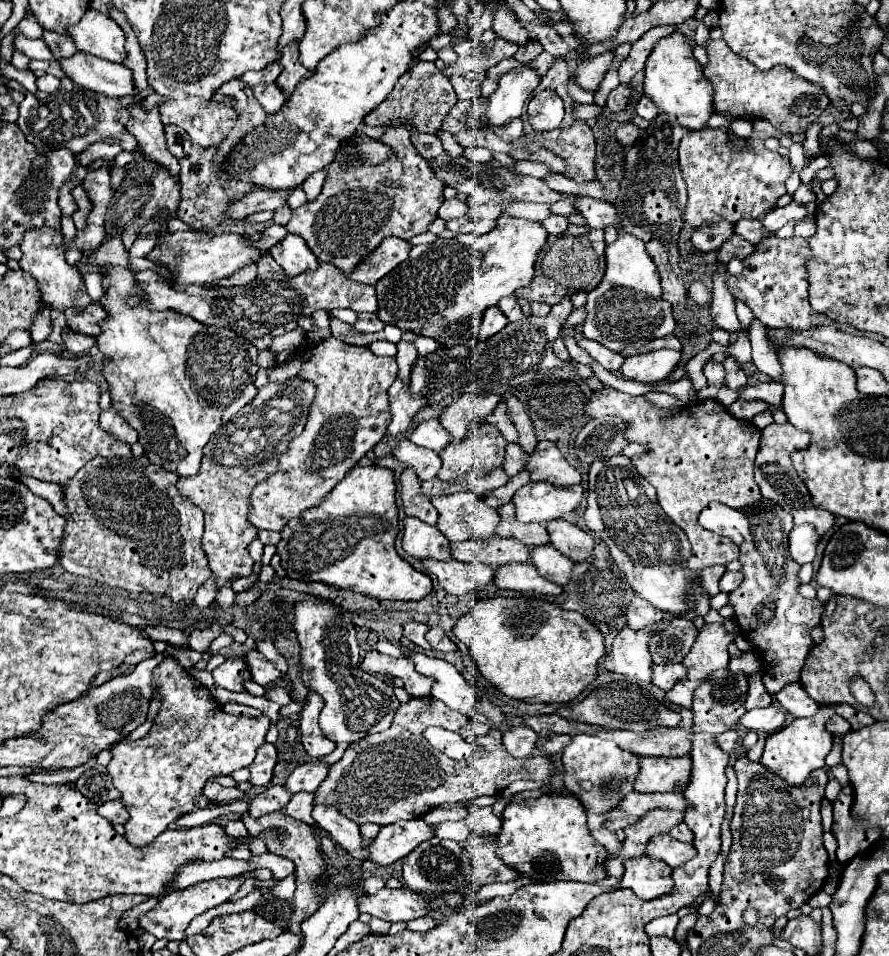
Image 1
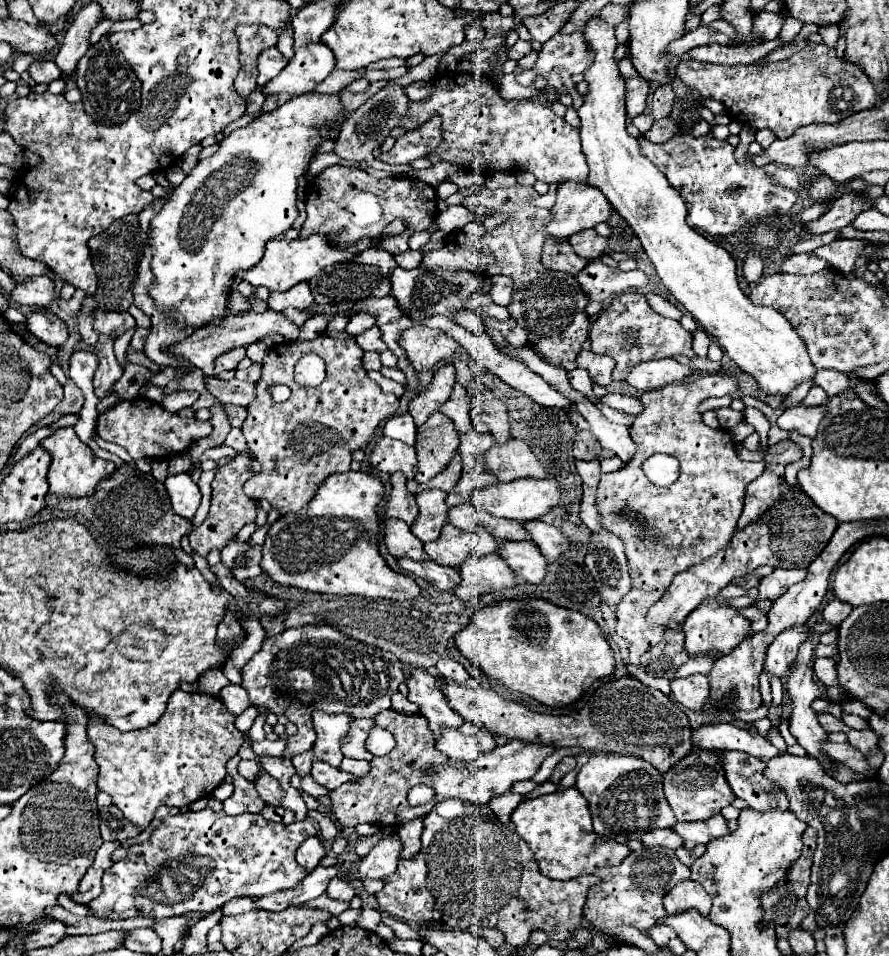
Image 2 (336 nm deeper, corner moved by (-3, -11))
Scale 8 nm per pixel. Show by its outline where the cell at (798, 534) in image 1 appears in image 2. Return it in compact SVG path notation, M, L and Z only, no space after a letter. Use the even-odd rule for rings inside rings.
M775 569L771 575L761 579L759 585L759 593L757 593L757 601L761 599L769 599L771 603L775 599L779 599L791 585L803 581L807 575L807 571L803 569Z

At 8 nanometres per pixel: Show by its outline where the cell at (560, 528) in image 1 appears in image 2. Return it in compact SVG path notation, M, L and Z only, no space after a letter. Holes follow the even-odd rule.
M533 519L533 521L523 523L523 527L527 527L531 541L539 547L539 551L543 553L543 557L549 563L555 561L561 553L565 553L569 549L569 539L553 525L547 525L539 519Z

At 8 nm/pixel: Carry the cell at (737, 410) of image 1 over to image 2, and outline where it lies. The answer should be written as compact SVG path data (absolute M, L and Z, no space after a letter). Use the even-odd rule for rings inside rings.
M721 407L721 409L715 409L715 415L721 423L723 429L731 429L735 425L739 425L743 421L743 413L741 411L735 411L731 407Z

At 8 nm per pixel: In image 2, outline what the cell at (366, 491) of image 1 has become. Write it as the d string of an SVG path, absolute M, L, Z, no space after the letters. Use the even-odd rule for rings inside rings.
M347 471L347 473L335 473L335 475L329 475L321 485L319 489L315 491L313 499L299 511L299 515L293 515L293 519L289 521L275 521L267 533L267 539L263 543L263 559L261 559L261 569L277 583L281 585L291 585L291 587L299 587L299 589L305 589L305 591L315 591L315 593L331 593L331 595L359 595L359 597L367 597L367 599L393 599L393 601L411 601L419 595L419 587L417 583L407 577L407 575L401 575L401 573L395 573L391 567L387 567L385 559L379 555L379 549L377 549L377 531L379 531L379 523L377 523L377 503L383 499L383 483L379 481L379 477L375 477L373 473L363 473L363 471Z

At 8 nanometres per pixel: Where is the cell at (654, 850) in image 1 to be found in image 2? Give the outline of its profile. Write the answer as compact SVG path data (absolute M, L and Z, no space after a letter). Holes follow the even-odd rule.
M683 881L683 883L675 885L665 895L663 905L665 905L667 915L677 915L677 913L683 913L687 909L695 909L703 917L707 917L709 909L711 909L711 897L707 895L707 891L699 883Z

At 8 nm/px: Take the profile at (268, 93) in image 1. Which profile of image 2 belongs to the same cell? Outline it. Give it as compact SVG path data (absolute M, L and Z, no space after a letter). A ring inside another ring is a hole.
M309 43L307 47L297 47L295 57L287 67L263 87L263 93L289 93L303 95L313 91L335 67L335 55L325 43Z

